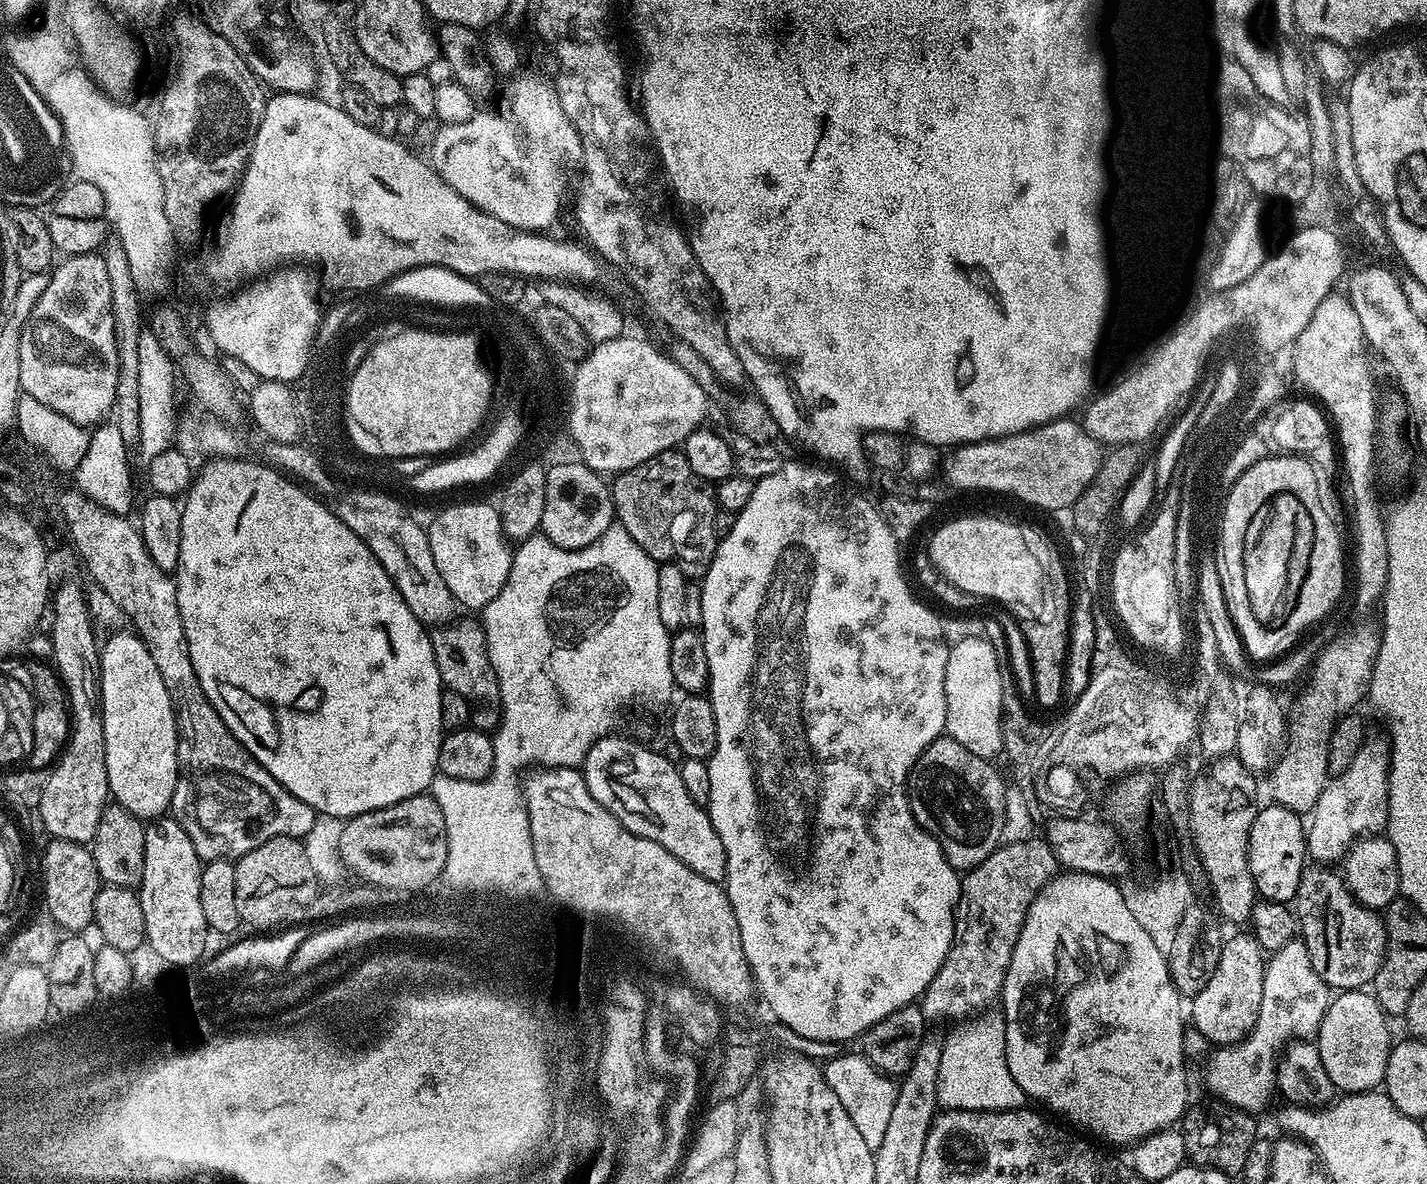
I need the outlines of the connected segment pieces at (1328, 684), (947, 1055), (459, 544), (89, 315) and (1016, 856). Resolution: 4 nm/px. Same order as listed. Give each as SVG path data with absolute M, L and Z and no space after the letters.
M1372 628L1344 632L1337 640L1329 639L1320 649L1320 655L1306 676L1309 688L1293 702L1292 708L1290 704L1286 743L1267 773L1271 803L1280 804L1291 812L1311 813L1330 779L1327 748L1331 732L1337 720L1351 713L1357 707L1355 704L1367 697L1368 683L1372 681L1372 667L1379 649L1380 632Z
M984 1010L963 1022L944 1037L938 1070L938 1105L957 1112L1007 1112L1025 1107L1022 1086L1014 1082L1006 1066L1006 1026L1000 1010Z
M452 504L433 518L426 531L430 554L434 554L434 566L438 566L442 582L450 586L450 594L454 594L457 605L461 609L483 610L498 590L502 590L512 565L513 549L502 530L497 505Z
M100 254L69 256L51 269L49 286L34 306L21 334L21 393L38 398L70 422L96 426L109 419L116 403L119 358L112 321L111 288L106 266Z
M1031 838L1013 844L1001 843L982 863L967 869L961 875L960 897L956 903L956 933L946 954L946 962L942 962L938 974L934 974L930 986L919 1001L925 1017L949 1016L952 1022L960 1022L995 1005L992 1003L1001 999L1004 991L1004 971L1010 966L1010 958L1014 954L1018 934L1030 910L1030 902L1034 902L1037 894L1058 872L1056 856L1050 850L1047 839L1038 839Z

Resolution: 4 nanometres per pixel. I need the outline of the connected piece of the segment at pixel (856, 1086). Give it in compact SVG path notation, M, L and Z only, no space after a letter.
M863 1054L836 1056L828 1065L826 1063L823 1065L822 1071L834 1094L838 1094L838 1102L846 1106L850 1122L858 1126L858 1134L862 1134L866 1146L870 1146L873 1150L882 1146L886 1126L890 1123L890 1116L894 1114L897 1085L885 1073L879 1072Z

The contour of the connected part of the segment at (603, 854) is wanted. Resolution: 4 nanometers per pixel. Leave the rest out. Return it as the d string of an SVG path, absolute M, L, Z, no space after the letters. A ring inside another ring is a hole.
M552 768L550 775L533 781L529 800L536 859L553 892L566 906L623 918L635 929L648 932L653 941L678 958L692 958L692 944L696 948L696 942L690 938L702 938L698 948L704 950L710 962L738 956L736 970L740 970L740 960L747 962L738 918L734 918L727 891L717 881L694 874L690 866L658 846L658 842L626 830L590 794L580 768ZM672 924L686 928L672 936L668 932Z

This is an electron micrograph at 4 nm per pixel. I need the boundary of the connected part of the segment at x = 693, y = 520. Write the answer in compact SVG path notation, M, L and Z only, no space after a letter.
M683 451L654 454L654 458L619 473L613 480L610 487L615 519L653 560L675 561L679 552L695 542L699 532L713 535L712 519L718 510L713 485L690 470Z

